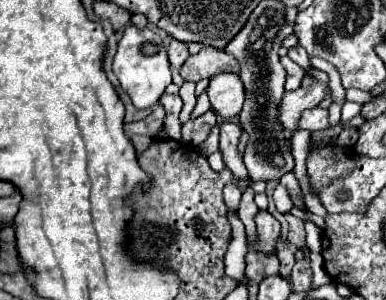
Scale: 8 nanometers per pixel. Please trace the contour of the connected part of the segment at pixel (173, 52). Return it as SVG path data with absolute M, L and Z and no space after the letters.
M171 40L169 44L169 62L175 66L175 68L181 68L181 64L187 60L189 56L189 48L187 44L183 44L181 40Z

